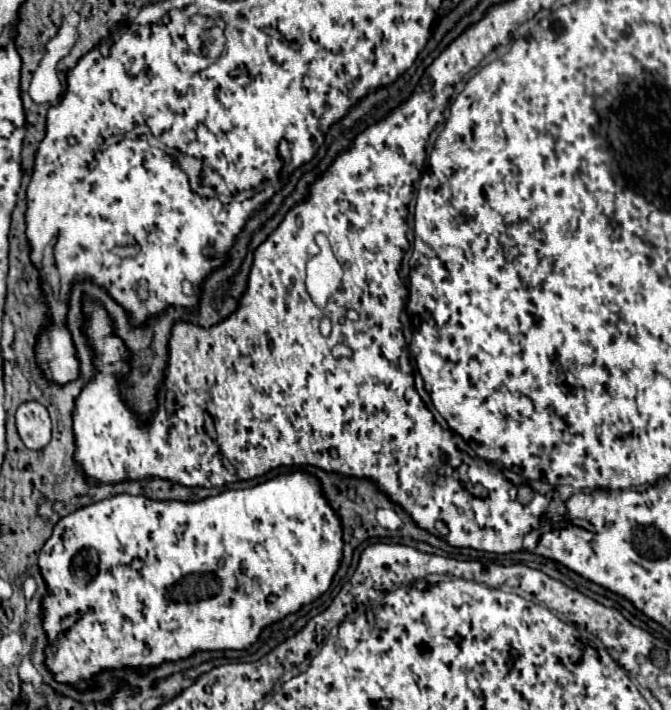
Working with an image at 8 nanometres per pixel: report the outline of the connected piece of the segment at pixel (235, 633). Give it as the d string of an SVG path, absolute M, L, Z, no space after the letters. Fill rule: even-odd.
M300 471L292 475L274 477L250 489L230 489L198 503L150 501L148 497L132 497L126 493L98 501L58 521L52 537L40 551L40 571L50 591L50 595L44 599L44 631L48 633L50 641L50 645L46 647L48 655L46 665L54 673L56 681L72 683L78 689L86 689L90 685L90 677L100 669L116 669L130 665L146 671L154 665L160 665L160 661L178 661L190 657L194 651L246 649L258 639L260 631L266 625L286 617L288 613L298 611L304 603L318 599L330 587L332 577L340 565L340 559L342 559L342 527L338 525L338 517L334 517L334 513L330 513L330 505L322 501L318 481ZM66 617L74 617L76 621L72 627L62 629L62 621Z

